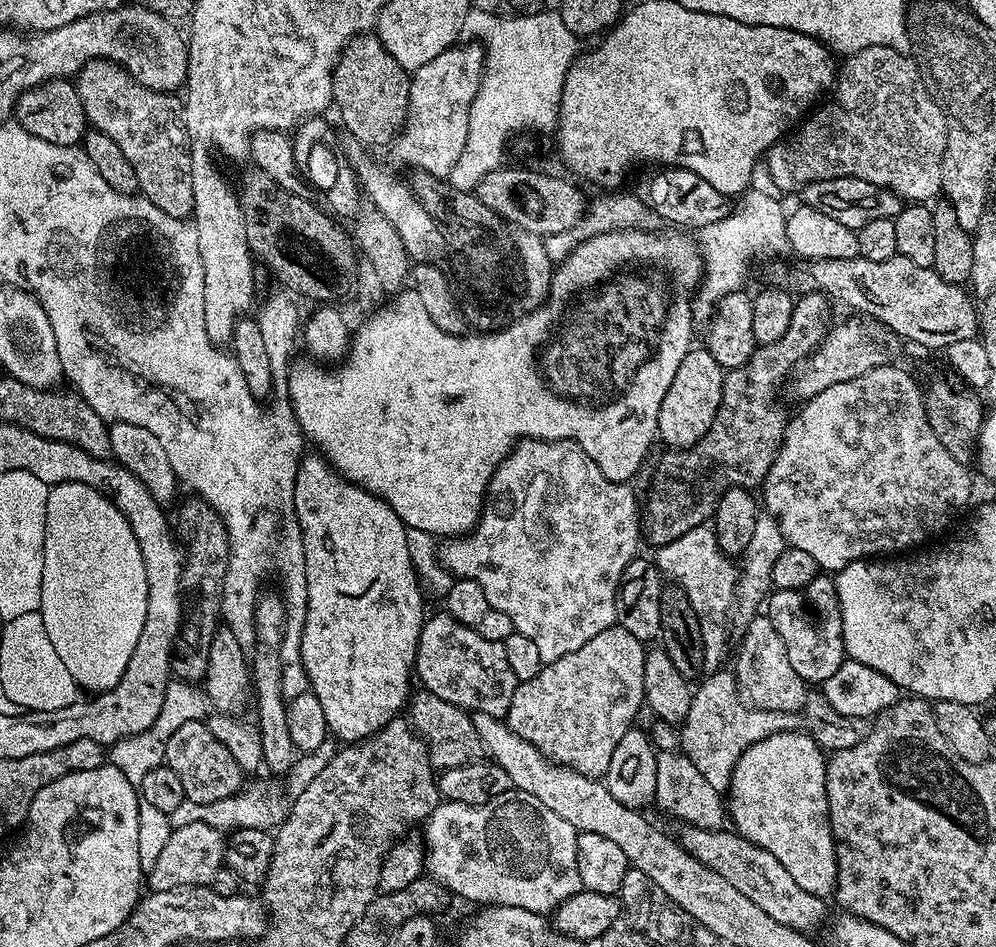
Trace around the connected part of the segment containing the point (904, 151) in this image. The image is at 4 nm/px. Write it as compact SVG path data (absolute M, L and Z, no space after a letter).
M866 46L866 50L858 50L853 56L847 57L843 61L844 64L841 63L839 65L834 87L831 89L827 99L799 127L789 131L787 135L777 140L768 149L766 153L766 164L768 160L768 176L772 179L773 186L781 188L784 192L793 191L792 193L795 193L797 190L805 188L810 182L818 182L826 178L846 178L849 176L850 178L862 178L879 188L889 188L890 191L897 192L900 197L908 202L935 201L942 192L942 158L946 154L946 142L948 141L948 118L944 114L944 109L939 99L934 95L933 89L926 83L925 77L922 75L921 65L915 59L912 61L912 58L909 53L899 52L890 46Z

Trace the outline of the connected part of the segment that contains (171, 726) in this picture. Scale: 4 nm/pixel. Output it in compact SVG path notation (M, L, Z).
M169 679L166 686L166 698L162 700L162 710L156 721L142 734L134 734L130 738L124 738L111 745L111 764L118 770L122 770L122 774L126 774L126 778L131 784L140 785L142 778L146 778L146 774L150 774L150 770L159 768L165 763L164 751L170 734L174 734L174 730L178 730L178 726L186 726L186 722L204 720L207 712L210 712L208 698L199 687L193 686L186 680Z

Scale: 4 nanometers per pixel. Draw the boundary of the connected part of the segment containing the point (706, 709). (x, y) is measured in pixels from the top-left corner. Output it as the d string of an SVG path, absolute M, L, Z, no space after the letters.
M720 668L708 674L708 678L700 688L693 691L690 712L680 726L680 750L684 753L694 767L705 777L706 781L719 793L725 793L732 780L732 770L738 758L754 742L762 741L770 734L795 731L800 724L799 715L795 712L762 710L755 708L740 695L735 673Z

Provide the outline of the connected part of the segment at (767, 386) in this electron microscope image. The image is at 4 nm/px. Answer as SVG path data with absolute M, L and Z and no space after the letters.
M817 291L803 293L796 300L794 315L786 333L775 342L757 345L754 354L742 366L725 371L722 400L710 424L710 429L694 446L667 451L667 455L656 468L648 494L649 499L646 502L646 510L644 509L641 513L641 533L647 543L649 541L656 548L668 545L674 542L675 538L682 537L687 531L707 523L715 515L716 504L727 489L754 490L763 485L777 450L784 440L790 419L789 412L786 412L778 400L778 388L780 386L781 389L783 380L791 375L792 369L806 357L811 356L828 335L832 324L829 305L831 306L831 303L823 293Z

